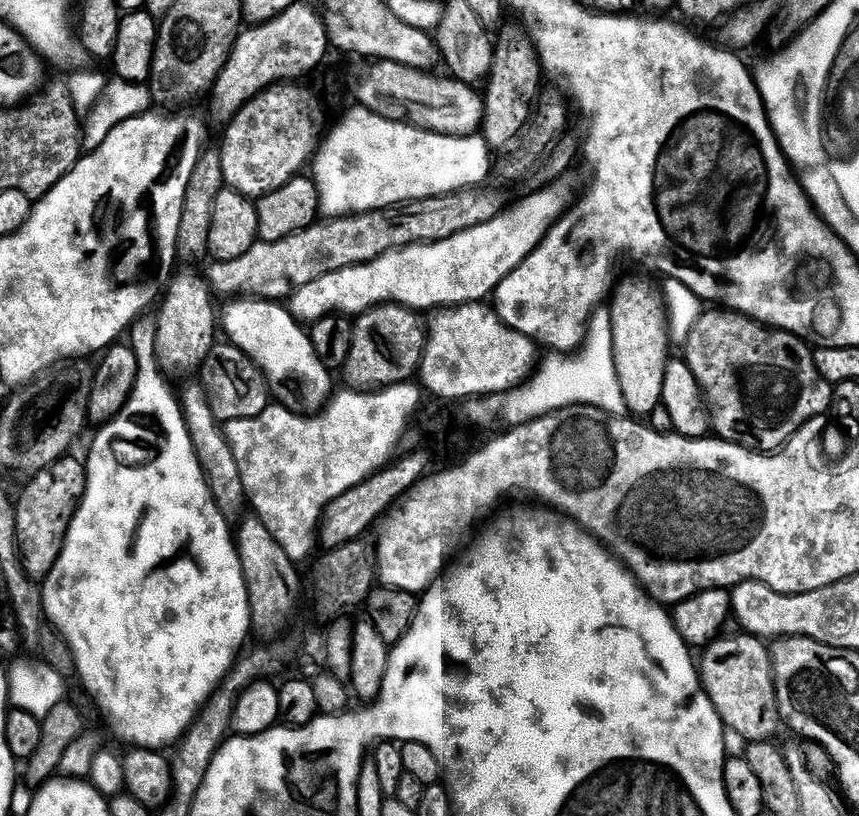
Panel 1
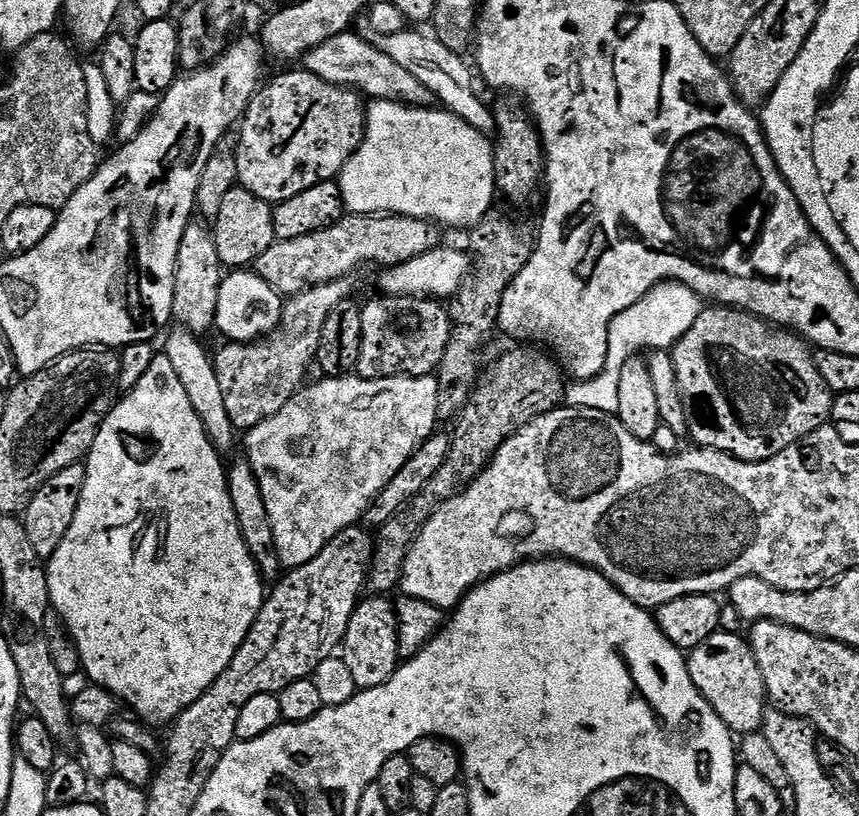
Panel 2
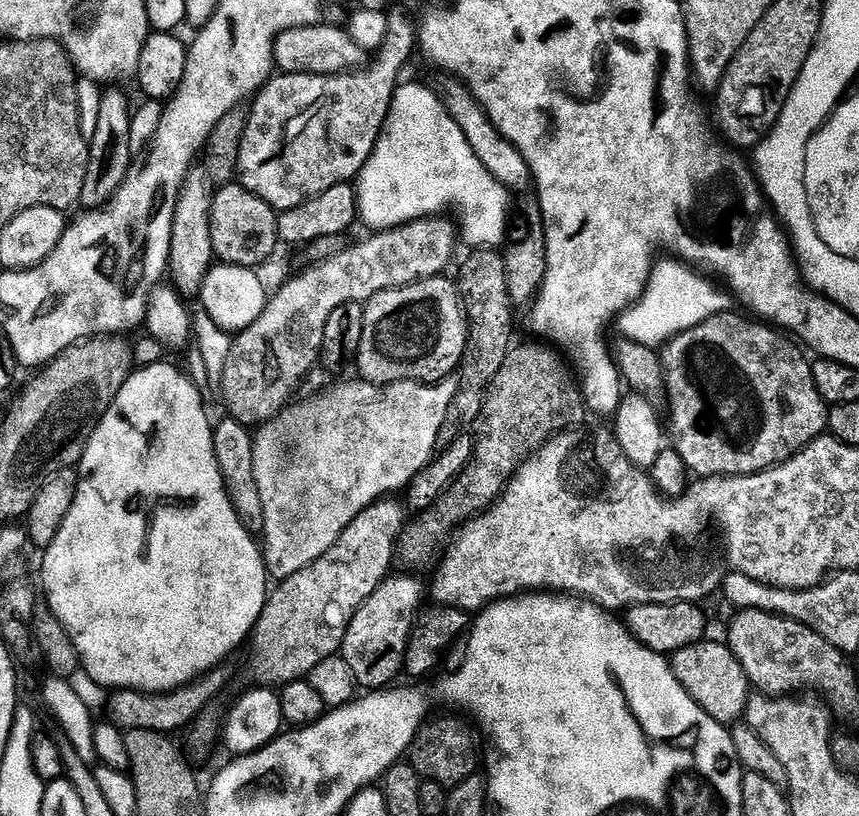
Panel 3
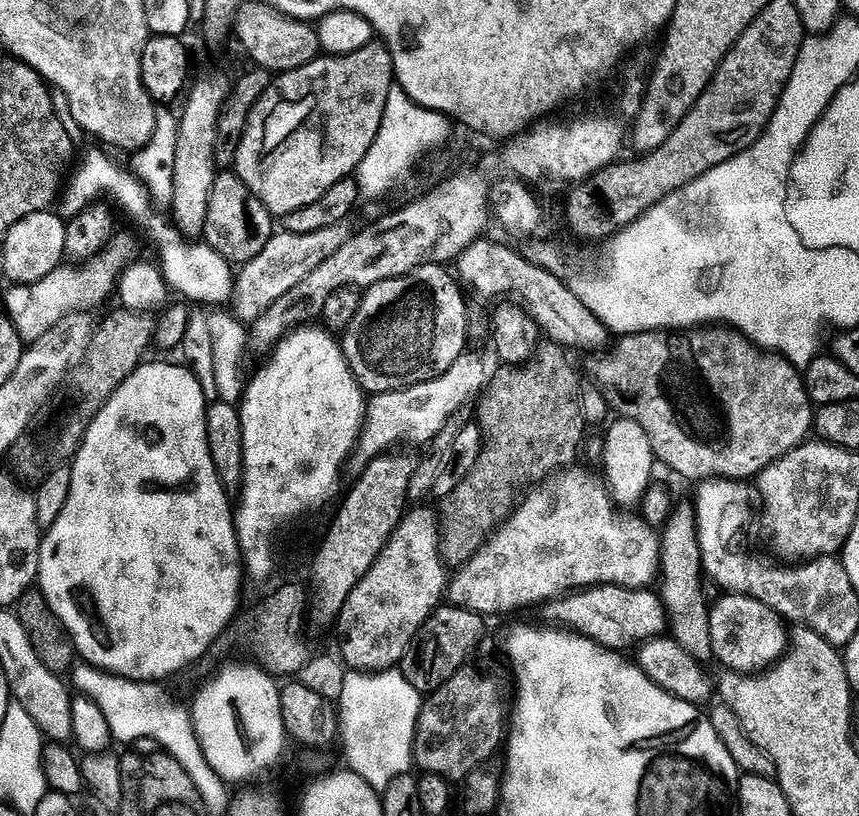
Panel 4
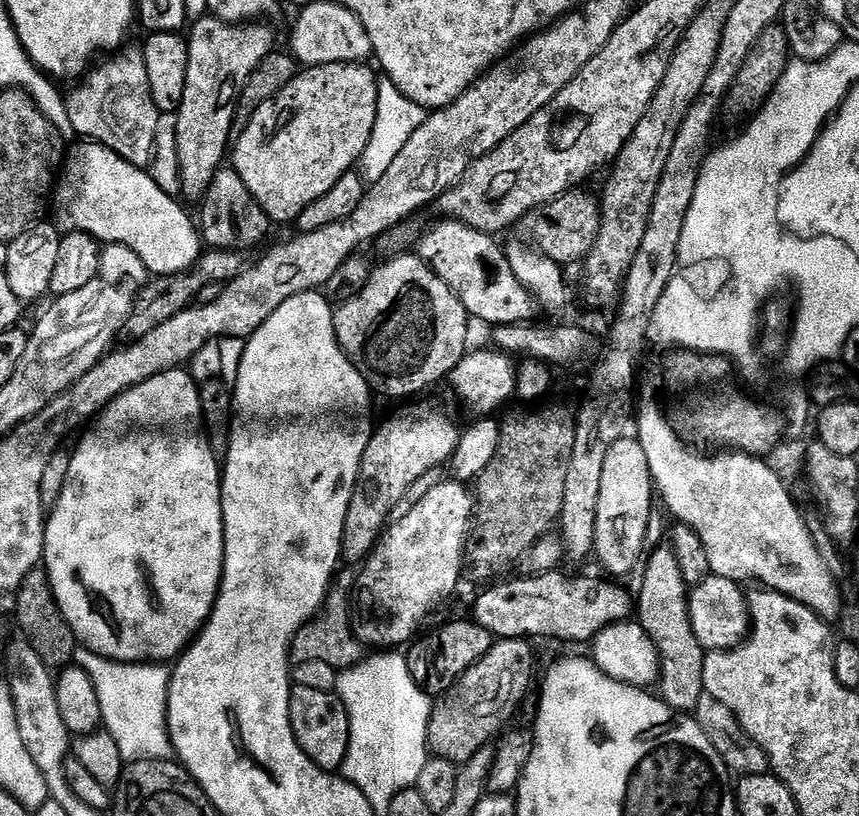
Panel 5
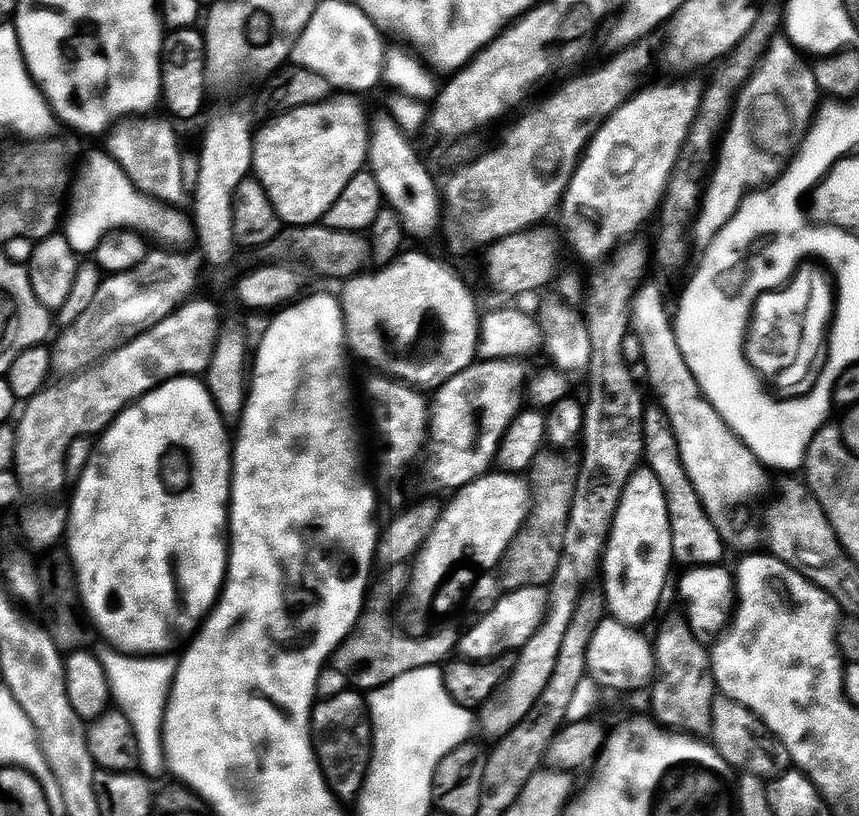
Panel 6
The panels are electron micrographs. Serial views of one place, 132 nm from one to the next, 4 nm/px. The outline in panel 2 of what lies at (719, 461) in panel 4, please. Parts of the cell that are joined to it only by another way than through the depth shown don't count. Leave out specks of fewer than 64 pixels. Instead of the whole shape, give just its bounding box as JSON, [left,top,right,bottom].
[671,306,834,460]

